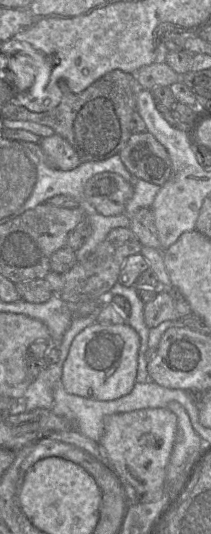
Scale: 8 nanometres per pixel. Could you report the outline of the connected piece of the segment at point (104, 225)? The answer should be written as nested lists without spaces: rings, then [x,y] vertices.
[[[96,213],[94,215],[87,215],[85,219],[91,225],[92,233],[86,242],[75,252],[77,262],[83,261],[86,255],[101,243],[111,230],[119,227],[130,227],[130,218],[125,214],[104,216]]]

